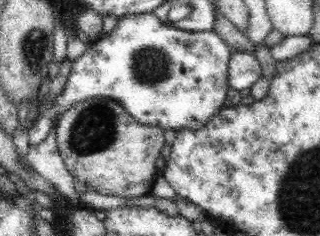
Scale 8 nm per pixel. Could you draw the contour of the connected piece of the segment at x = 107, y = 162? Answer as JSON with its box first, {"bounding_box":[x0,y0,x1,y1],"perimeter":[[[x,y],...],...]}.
{"bounding_box":[56,98,164,198],"perimeter":[[[91,98],[76,103],[57,121],[56,146],[73,179],[101,195],[135,198],[148,195],[157,175],[155,161],[164,146],[164,131],[140,124],[111,98]]]}

